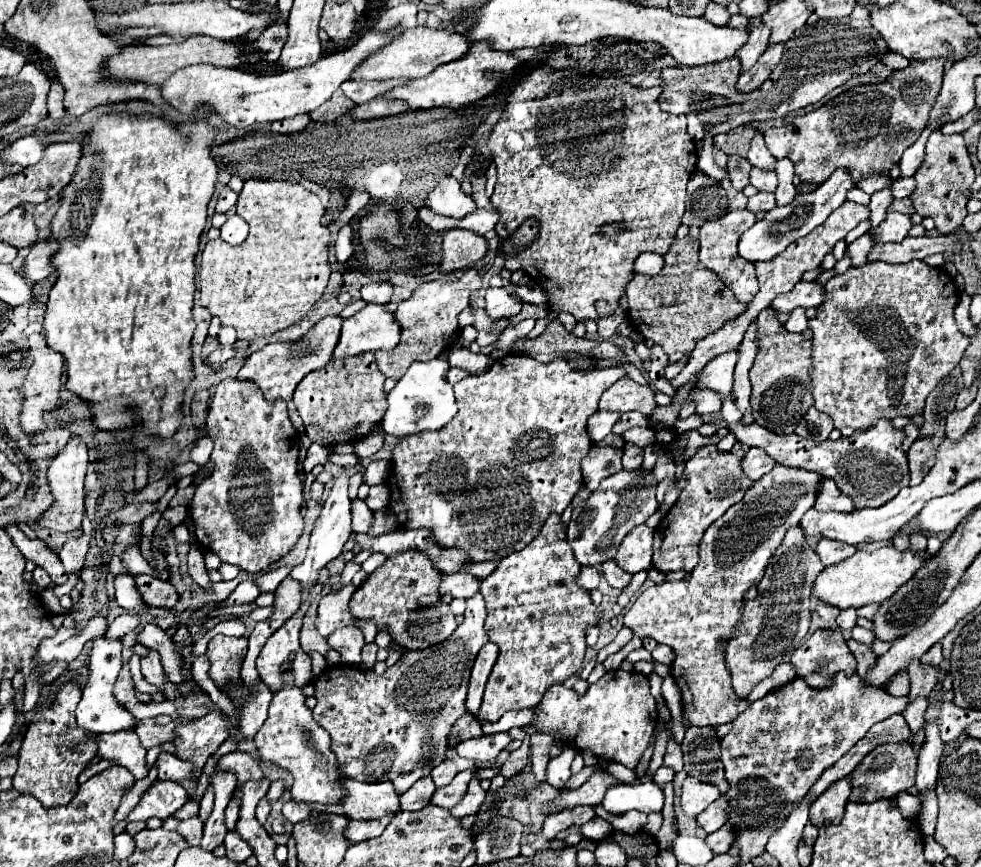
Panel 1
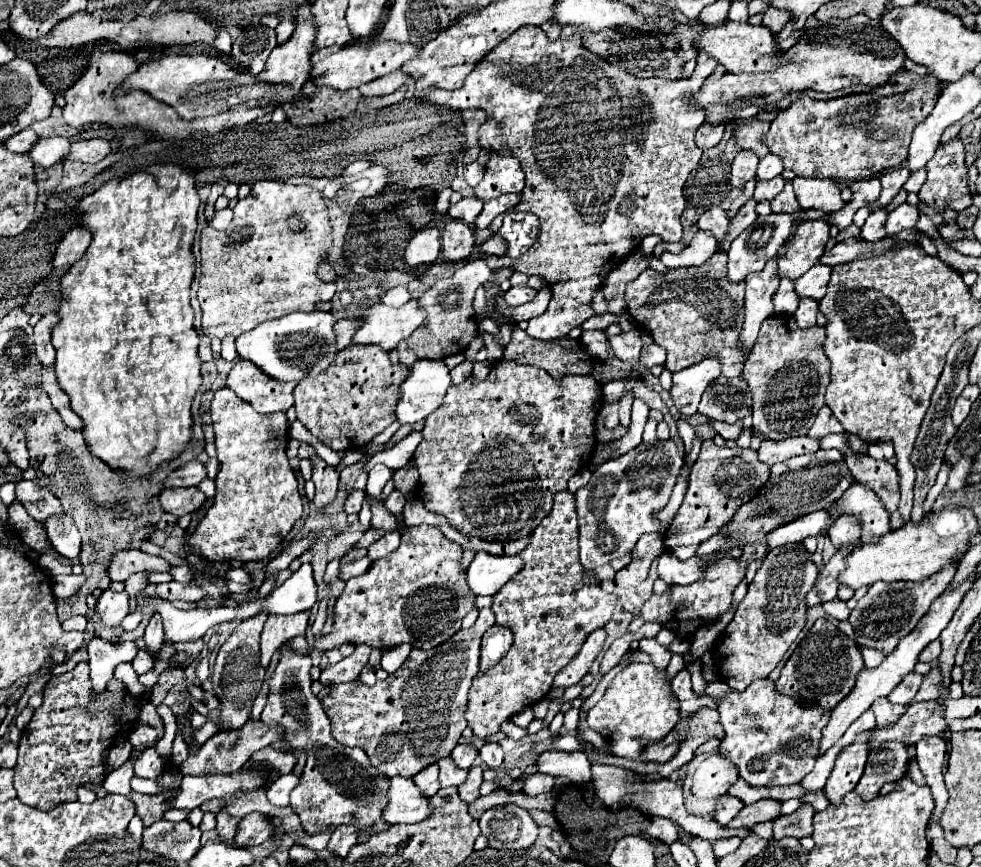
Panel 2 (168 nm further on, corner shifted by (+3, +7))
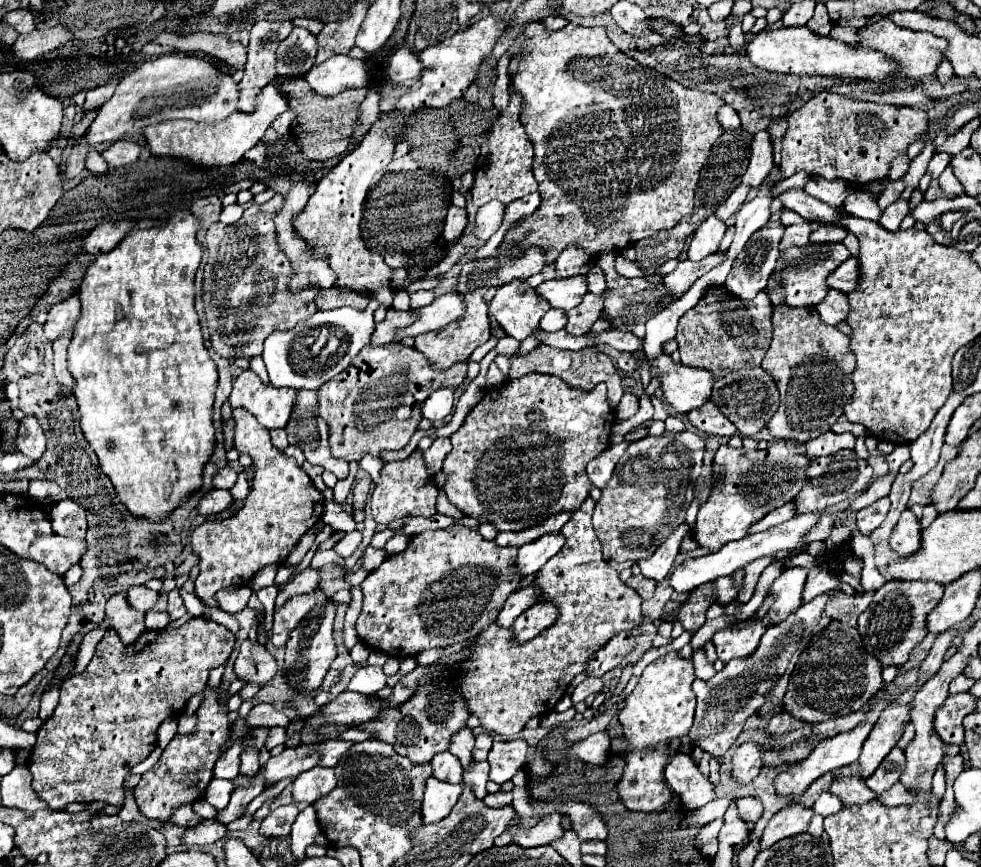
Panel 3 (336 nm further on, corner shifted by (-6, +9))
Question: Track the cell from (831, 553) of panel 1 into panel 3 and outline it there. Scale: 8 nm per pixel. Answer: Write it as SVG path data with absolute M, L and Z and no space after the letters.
M882 497L882 499L874 501L872 505L860 509L860 511L856 513L856 527L858 527L858 531L860 531L862 535L872 533L872 531L884 521L888 509L890 509L890 499L888 499L888 497Z

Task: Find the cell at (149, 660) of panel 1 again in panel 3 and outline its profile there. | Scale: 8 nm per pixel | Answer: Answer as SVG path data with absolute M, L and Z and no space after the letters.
M170 591L170 593L168 593L166 613L168 613L168 619L170 619L170 621L176 621L176 619L180 619L180 617L186 613L186 607L184 607L182 597L180 597L178 591Z

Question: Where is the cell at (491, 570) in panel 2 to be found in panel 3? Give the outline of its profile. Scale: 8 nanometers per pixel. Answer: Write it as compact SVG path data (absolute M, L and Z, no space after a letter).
M560 533L542 535L540 539L522 545L516 555L516 573L520 573L520 577L528 577L536 573L550 557L554 557L560 551L562 545L564 539L560 537Z

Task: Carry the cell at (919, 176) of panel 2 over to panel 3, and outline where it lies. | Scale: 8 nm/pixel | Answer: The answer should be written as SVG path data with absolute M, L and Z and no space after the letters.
M936 153L932 157L932 161L930 161L930 165L928 165L928 171L926 171L930 175L930 179L938 179L940 173L946 169L948 161L950 161L950 155L948 153Z

